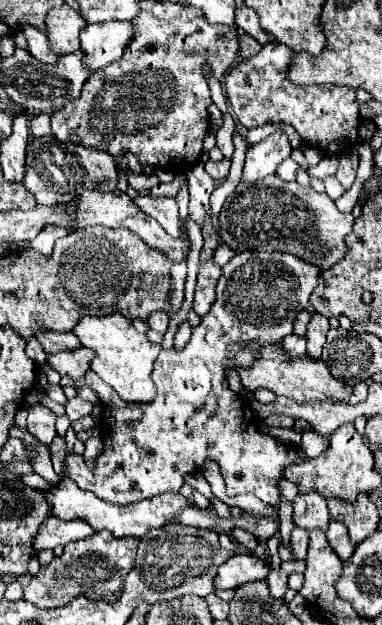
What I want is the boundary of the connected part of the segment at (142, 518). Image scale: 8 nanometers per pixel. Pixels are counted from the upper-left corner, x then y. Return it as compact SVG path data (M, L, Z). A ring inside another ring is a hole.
M64 477L54 489L50 489L46 493L46 499L52 503L52 515L60 517L64 521L68 519L84 519L86 523L90 523L96 531L108 529L112 531L116 537L144 537L150 529L156 527L164 527L168 523L178 523L180 521L180 511L184 507L190 507L192 503L180 493L180 491L168 491L162 495L156 495L152 499L140 501L140 503L132 503L132 505L124 505L124 507L116 507L112 503L104 503L102 499L96 499L96 495L76 487L76 483L68 477Z

